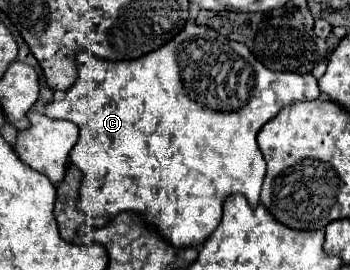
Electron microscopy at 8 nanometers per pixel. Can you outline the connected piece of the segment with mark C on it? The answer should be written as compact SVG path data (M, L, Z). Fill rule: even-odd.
M190 19L172 41L168 41L160 49L156 49L150 55L144 55L140 59L106 61L106 59L98 59L96 55L92 55L88 51L78 53L78 77L76 77L74 85L64 93L64 97L60 101L56 101L56 99L50 101L46 105L44 113L54 119L72 121L80 129L80 139L70 153L70 161L84 173L84 179L82 179L80 186L80 209L84 213L88 213L92 217L100 217L100 215L118 215L122 211L140 211L148 223L154 223L154 227L160 227L160 233L164 235L164 239L168 243L174 243L176 247L188 247L188 245L200 245L218 227L220 215L222 215L222 203L228 195L242 193L242 195L246 195L246 199L250 201L252 207L258 205L260 187L262 187L264 173L266 173L266 161L256 145L258 131L262 129L262 125L266 125L266 121L270 121L288 103L310 101L310 99L318 99L318 97L320 97L318 81L312 77L311 72L300 74L293 71L272 71L272 69L264 67L244 43L234 41L234 39L218 33L212 27L198 25Z

